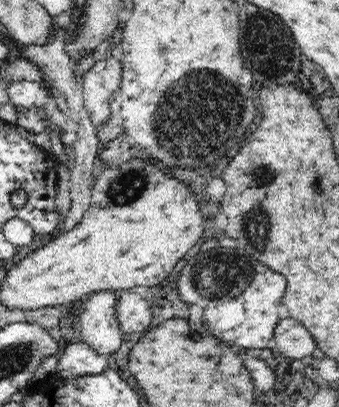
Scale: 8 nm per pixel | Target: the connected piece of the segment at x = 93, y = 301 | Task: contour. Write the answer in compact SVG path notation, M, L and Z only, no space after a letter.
M96 292L84 299L84 310L75 317L79 340L110 359L122 348L123 341L115 314L118 297L115 292Z

